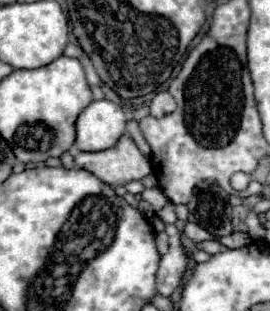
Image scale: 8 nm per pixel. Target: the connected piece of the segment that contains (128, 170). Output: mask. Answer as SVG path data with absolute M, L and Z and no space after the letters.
M123 135L109 151L75 153L75 165L97 175L107 185L125 185L153 173L149 159L143 157L133 139L127 135Z

